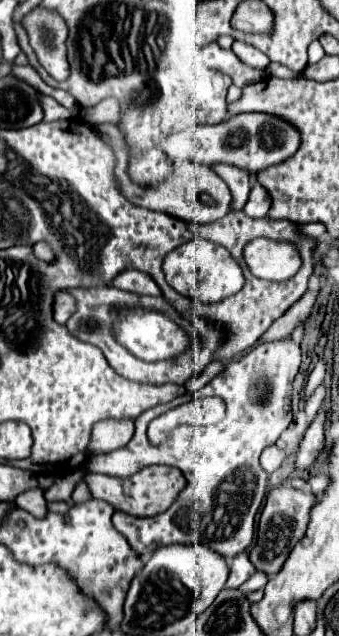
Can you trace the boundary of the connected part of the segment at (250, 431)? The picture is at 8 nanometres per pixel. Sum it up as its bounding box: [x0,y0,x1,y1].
[87,338,301,558]

